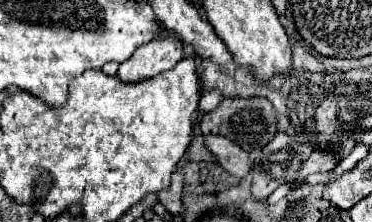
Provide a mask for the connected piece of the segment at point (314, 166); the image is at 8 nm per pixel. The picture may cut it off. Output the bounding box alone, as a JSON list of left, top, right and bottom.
[297,150,337,178]

